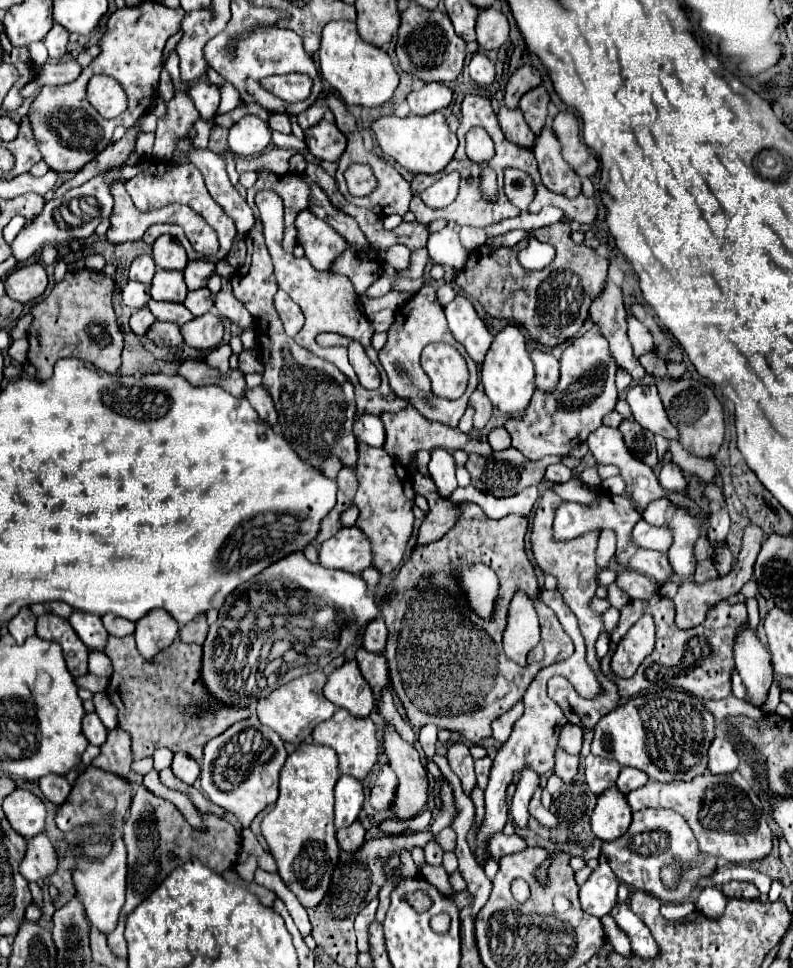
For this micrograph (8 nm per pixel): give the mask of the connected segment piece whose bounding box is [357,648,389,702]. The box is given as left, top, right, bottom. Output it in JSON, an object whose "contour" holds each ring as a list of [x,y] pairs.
{"contour":[[[357,650],[357,664],[361,668],[361,674],[369,682],[375,702],[381,700],[383,688],[389,686],[389,670],[383,654],[365,654],[365,650]]]}

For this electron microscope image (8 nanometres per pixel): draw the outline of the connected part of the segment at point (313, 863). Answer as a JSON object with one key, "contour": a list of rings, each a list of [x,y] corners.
{"contour":[[[301,744],[289,754],[279,782],[279,798],[273,810],[263,818],[261,832],[277,862],[277,872],[285,886],[299,898],[305,908],[319,906],[327,896],[331,876],[339,864],[337,830],[333,824],[333,788],[339,780],[337,754],[327,746]]]}

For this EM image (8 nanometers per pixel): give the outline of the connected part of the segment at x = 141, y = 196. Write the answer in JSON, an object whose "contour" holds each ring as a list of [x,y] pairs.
{"contour":[[[193,164],[175,166],[173,176],[151,178],[149,182],[127,182],[125,188],[127,188],[131,200],[135,202],[135,206],[137,206],[141,212],[151,212],[151,210],[163,208],[163,206],[173,204],[173,202],[181,202],[181,204],[191,206],[193,210],[197,210],[197,212],[209,222],[209,226],[211,226],[211,228],[217,232],[217,236],[219,236],[219,242],[221,242],[221,258],[215,256],[215,262],[217,262],[217,260],[223,260],[223,258],[229,254],[237,230],[235,230],[235,226],[233,226],[233,220],[217,206],[217,202],[213,202],[213,198],[209,198],[209,192],[205,190],[205,182],[203,182],[203,178],[201,178],[201,172],[199,172]]]}

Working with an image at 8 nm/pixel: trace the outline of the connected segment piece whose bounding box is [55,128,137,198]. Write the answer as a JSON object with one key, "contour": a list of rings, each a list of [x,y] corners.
{"contour":[[[137,128],[127,130],[127,134],[121,140],[109,144],[101,154],[97,154],[97,158],[93,158],[89,164],[85,164],[77,172],[77,176],[73,180],[67,180],[63,186],[59,186],[55,190],[55,198],[61,196],[61,194],[65,194],[69,188],[75,188],[75,186],[81,186],[81,184],[89,182],[93,176],[97,176],[97,174],[101,174],[105,170],[123,166],[125,160],[127,160],[127,156],[135,150],[135,140],[137,140]]]}

